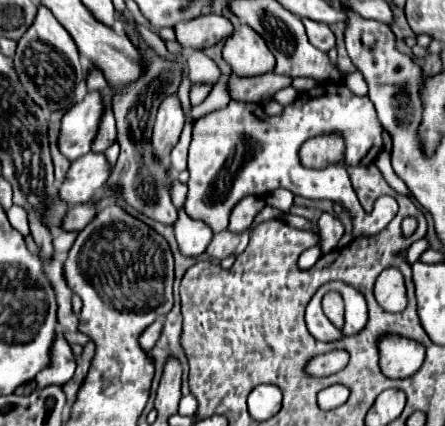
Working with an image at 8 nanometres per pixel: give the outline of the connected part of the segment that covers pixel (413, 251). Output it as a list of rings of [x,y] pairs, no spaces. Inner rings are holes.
[[[420,239],[420,241],[414,241],[414,243],[412,243],[406,251],[402,251],[400,255],[406,257],[406,261],[414,263],[414,261],[420,257],[420,253],[426,251],[426,249],[428,249],[428,241],[426,241],[426,239]]]

